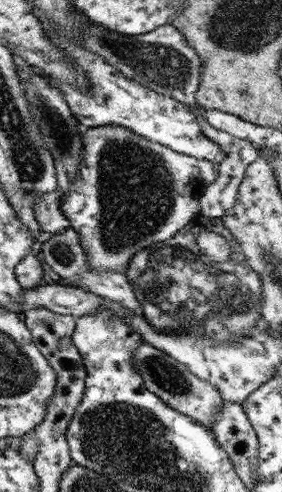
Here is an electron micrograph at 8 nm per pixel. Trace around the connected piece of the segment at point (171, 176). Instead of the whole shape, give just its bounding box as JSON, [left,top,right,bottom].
[59,124,219,272]

